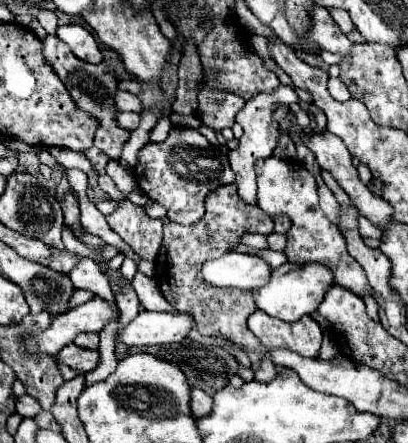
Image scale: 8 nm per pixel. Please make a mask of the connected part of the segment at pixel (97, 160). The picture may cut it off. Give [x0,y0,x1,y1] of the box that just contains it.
[83,148,109,174]

